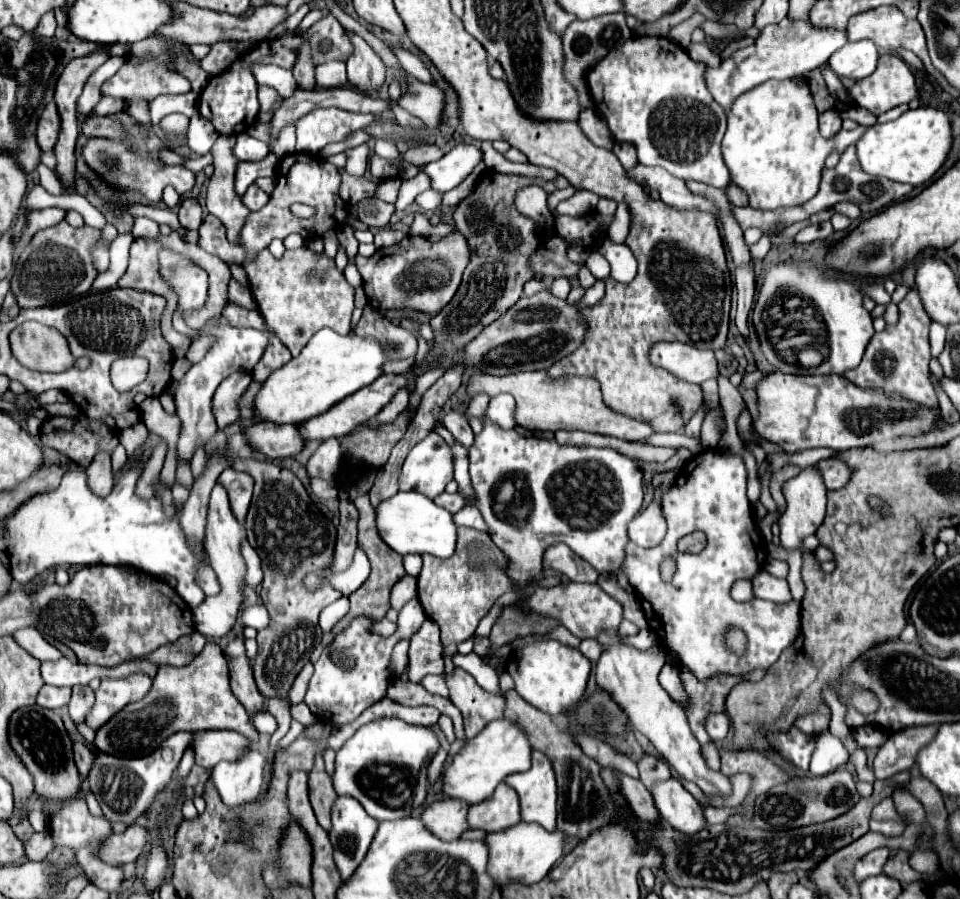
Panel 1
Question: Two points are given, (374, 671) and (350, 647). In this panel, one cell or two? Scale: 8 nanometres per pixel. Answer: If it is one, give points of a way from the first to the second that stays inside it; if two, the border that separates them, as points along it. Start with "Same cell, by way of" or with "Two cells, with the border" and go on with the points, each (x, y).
Same cell, by way of (362, 660)

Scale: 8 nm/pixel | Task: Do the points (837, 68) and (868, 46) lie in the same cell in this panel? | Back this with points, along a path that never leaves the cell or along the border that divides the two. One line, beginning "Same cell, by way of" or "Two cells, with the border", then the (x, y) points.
Same cell, by way of (851, 56)

